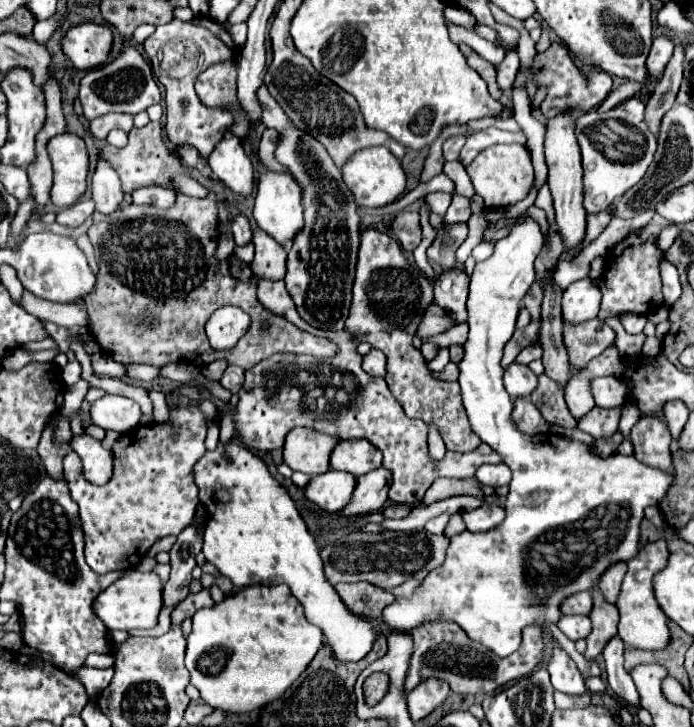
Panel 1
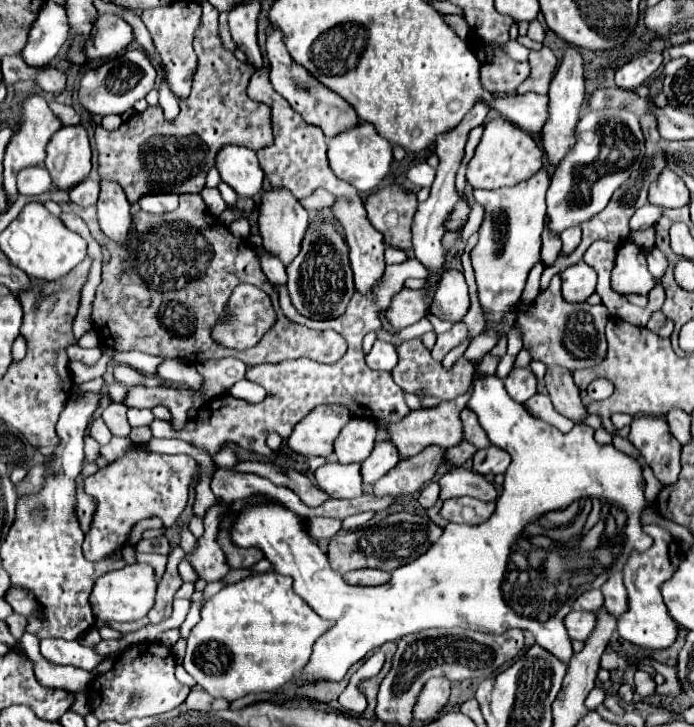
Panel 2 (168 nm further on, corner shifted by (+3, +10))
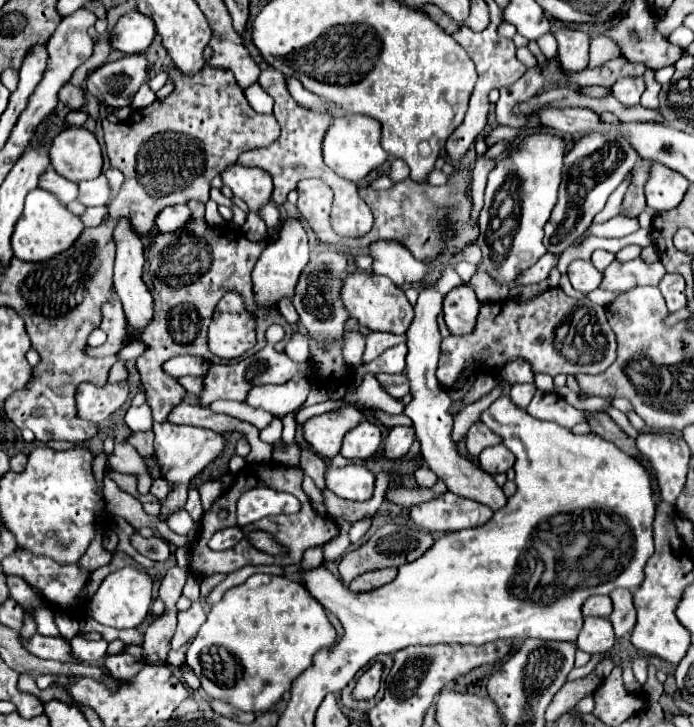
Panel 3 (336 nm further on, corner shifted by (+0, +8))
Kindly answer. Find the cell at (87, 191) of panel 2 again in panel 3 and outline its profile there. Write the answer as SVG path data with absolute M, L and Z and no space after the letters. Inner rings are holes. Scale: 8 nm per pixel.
M105 174L79 184L79 202L85 206L103 206L107 204L109 196L111 196L111 186Z

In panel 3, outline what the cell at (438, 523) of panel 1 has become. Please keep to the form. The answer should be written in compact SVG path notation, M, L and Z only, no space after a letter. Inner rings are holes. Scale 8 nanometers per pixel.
M419 466L419 468L415 470L415 480L417 480L419 486L431 488L431 486L437 482L437 474L435 474L429 466Z

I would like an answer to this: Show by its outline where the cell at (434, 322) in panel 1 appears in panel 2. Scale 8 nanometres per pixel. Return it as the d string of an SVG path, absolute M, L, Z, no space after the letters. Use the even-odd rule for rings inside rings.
M402 288L394 298L390 308L386 310L386 318L388 322L396 328L402 330L406 326L416 324L418 320L422 320L426 316L426 308L430 304L426 302L426 292L424 290L408 290Z

